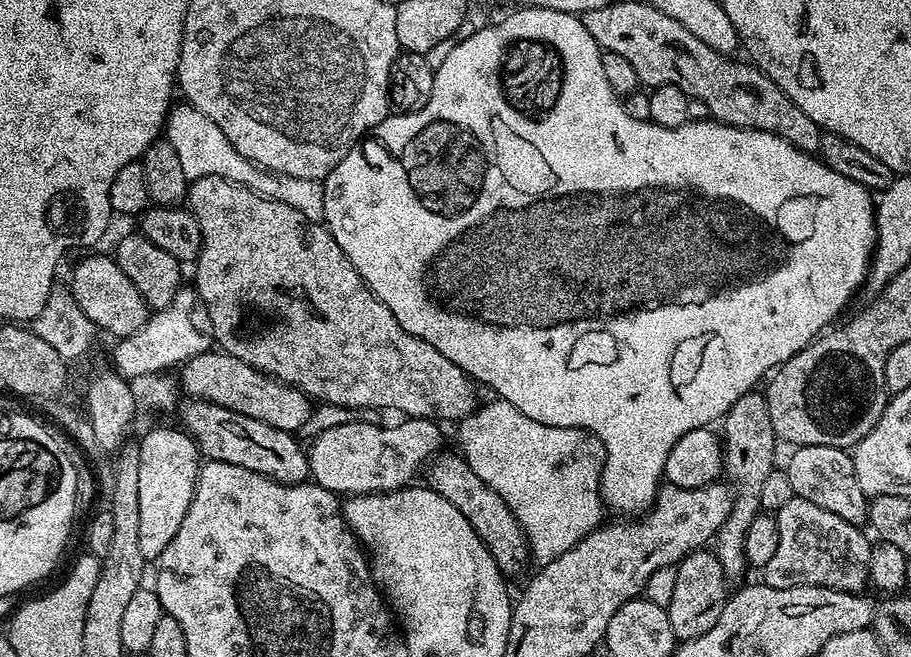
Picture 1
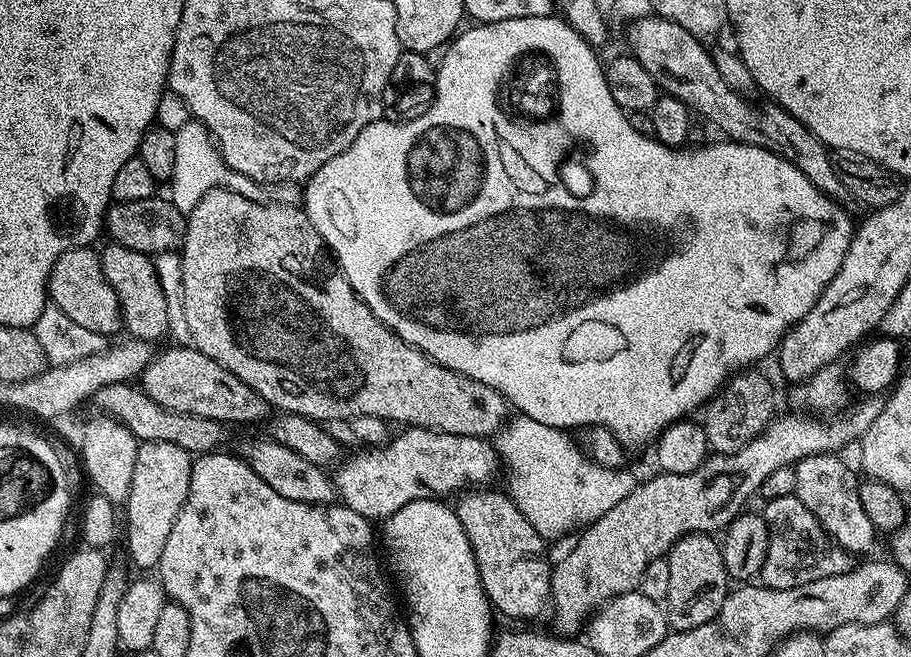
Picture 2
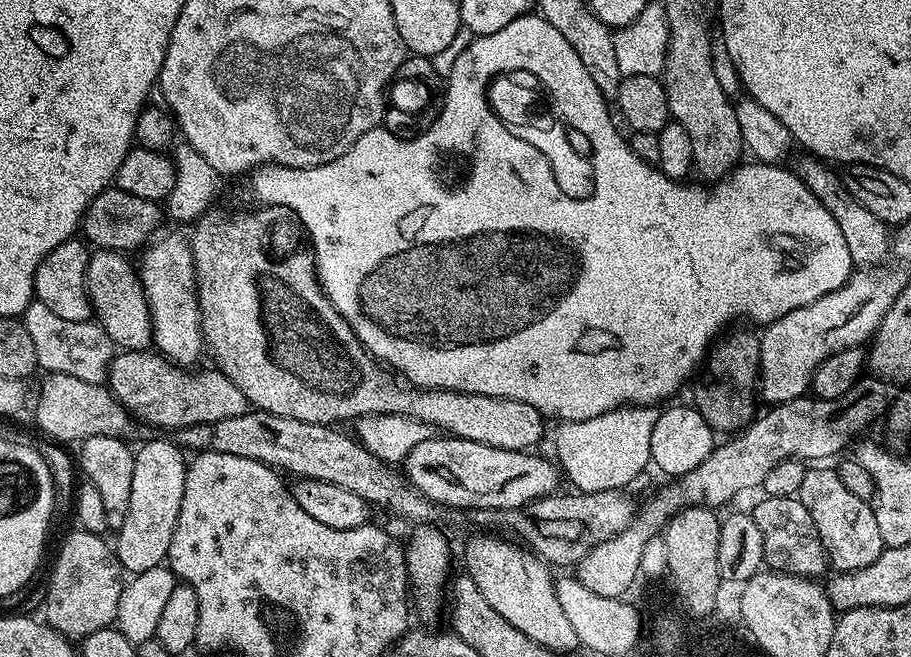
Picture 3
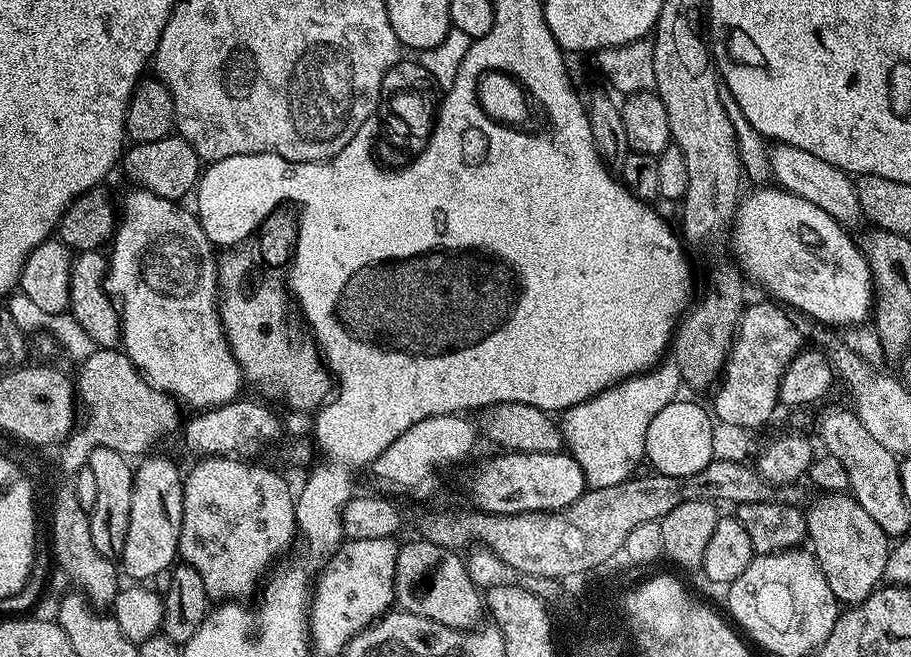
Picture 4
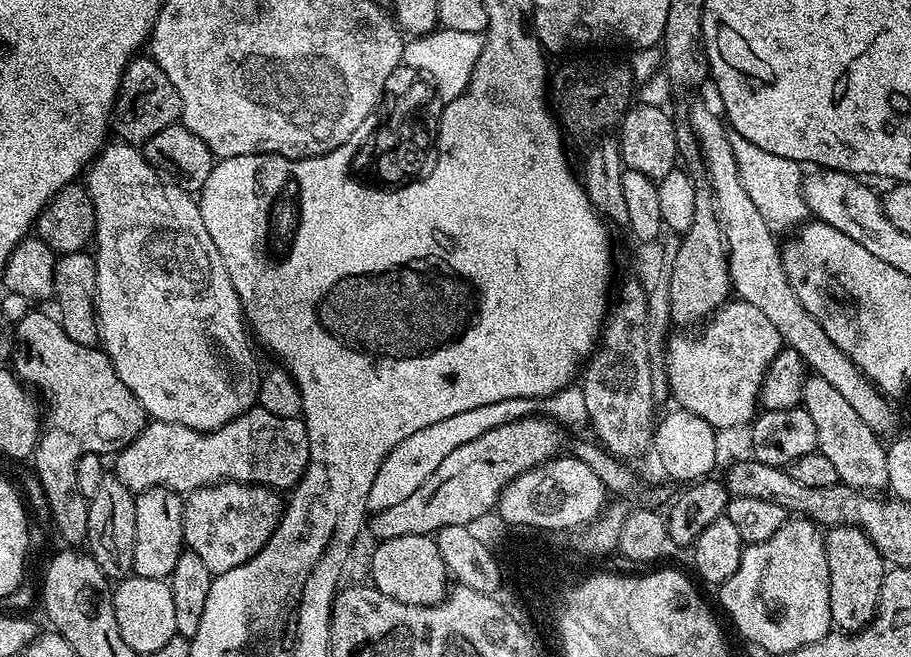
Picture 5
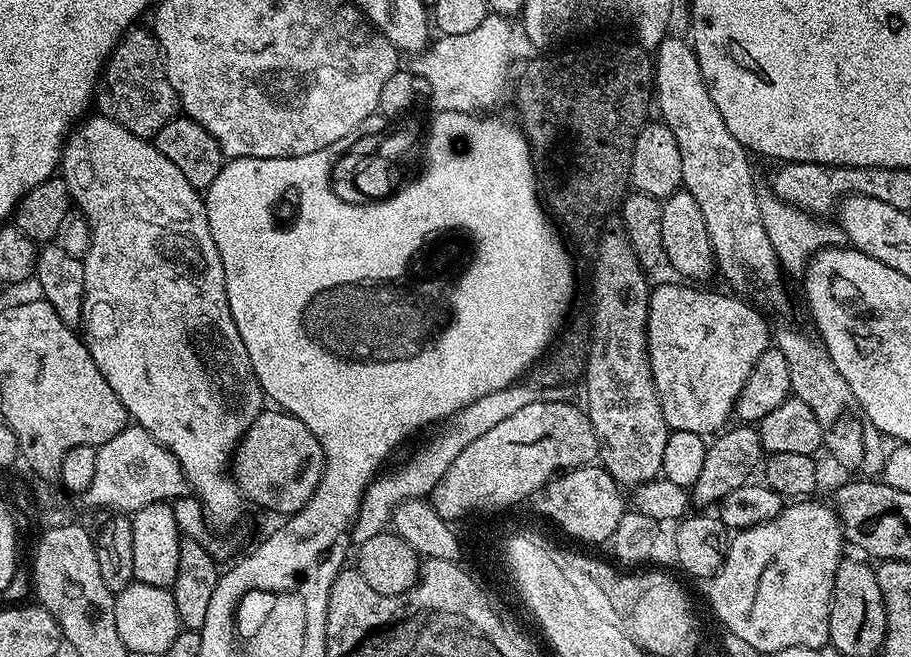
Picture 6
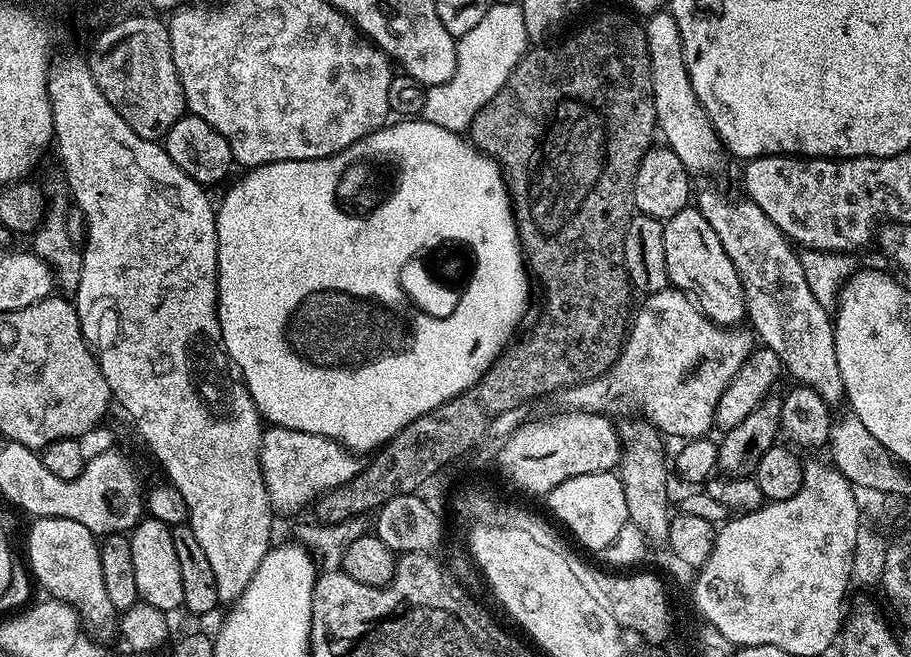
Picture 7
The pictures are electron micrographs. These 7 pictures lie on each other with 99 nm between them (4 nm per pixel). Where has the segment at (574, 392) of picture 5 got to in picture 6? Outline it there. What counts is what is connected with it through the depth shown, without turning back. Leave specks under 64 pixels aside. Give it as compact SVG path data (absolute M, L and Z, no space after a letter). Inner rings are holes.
M517 382L511 388L494 390L494 394L478 398L478 402L466 406L451 417L446 424L448 429L438 433L425 448L418 449L405 464L398 465L393 472L385 471L373 480L364 492L364 500L360 503L356 520L352 523L351 543L358 546L366 542L366 538L374 538L374 534L385 531L389 527L395 508L407 500L431 497L434 486L438 486L442 474L450 470L454 458L458 458L458 454L462 454L462 450L466 450L466 446L474 442L474 438L482 438L486 430L498 426L498 422L503 422L505 418L510 418L510 414L522 410L522 406L530 406L530 402L569 402L573 399L573 389L563 384L541 388L532 382L524 383Z

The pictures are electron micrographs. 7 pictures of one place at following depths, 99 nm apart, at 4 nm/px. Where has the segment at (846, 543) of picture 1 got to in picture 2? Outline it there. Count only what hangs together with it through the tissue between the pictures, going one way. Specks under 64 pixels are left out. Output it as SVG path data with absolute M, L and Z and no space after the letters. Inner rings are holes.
M796 495L774 498L767 503L770 510L762 510L762 515L770 516L768 553L758 577L763 587L790 590L822 578L834 578L834 574L846 574L854 567L853 553L836 544Z

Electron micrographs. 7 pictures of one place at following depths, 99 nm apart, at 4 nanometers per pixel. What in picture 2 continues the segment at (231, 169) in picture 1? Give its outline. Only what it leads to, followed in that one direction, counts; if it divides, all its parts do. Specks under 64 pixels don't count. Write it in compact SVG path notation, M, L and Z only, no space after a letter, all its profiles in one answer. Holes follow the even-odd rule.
M191 118L185 120L185 124L181 128L175 129L174 170L170 181L170 187L172 187L170 199L173 206L180 212L185 214L192 212L194 206L198 206L198 200L202 198L202 194L215 188L234 190L234 194L242 194L242 198L250 198L254 202L263 204L283 202L299 205L301 203L302 188L300 184L266 184L263 186L253 184L250 178L246 178L246 174L238 174L238 170L230 170L230 166L226 166L206 125Z

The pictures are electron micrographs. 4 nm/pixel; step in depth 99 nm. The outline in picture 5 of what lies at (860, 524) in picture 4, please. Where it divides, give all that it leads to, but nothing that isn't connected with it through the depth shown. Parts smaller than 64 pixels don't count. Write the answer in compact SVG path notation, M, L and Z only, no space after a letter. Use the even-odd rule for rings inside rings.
M838 526L824 532L826 558L830 566L830 614L842 632L861 632L876 617L886 565L868 535L854 526Z

